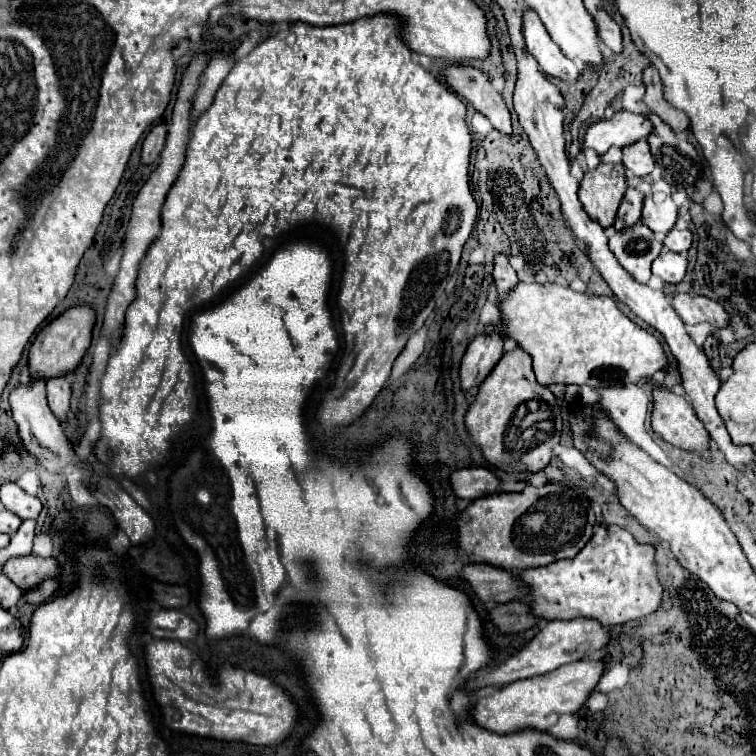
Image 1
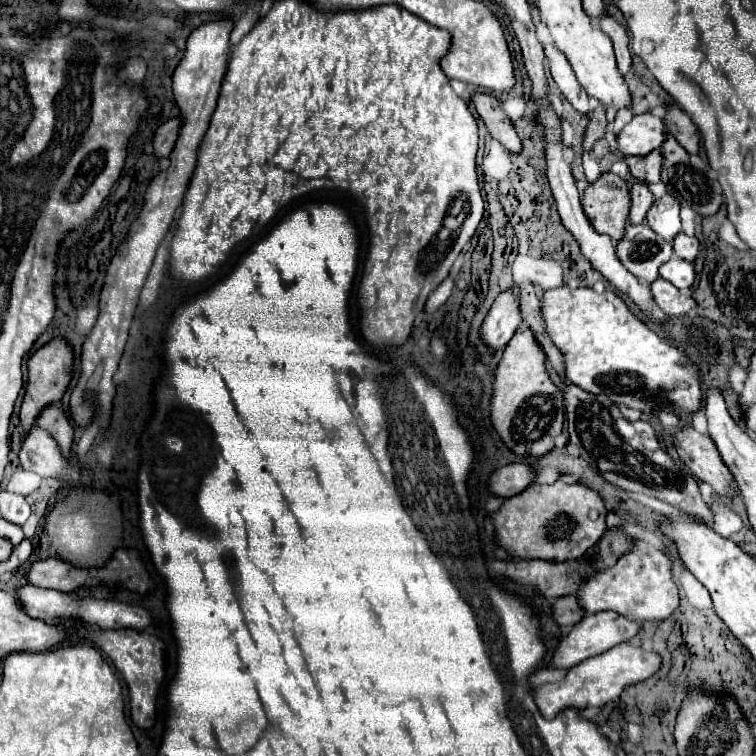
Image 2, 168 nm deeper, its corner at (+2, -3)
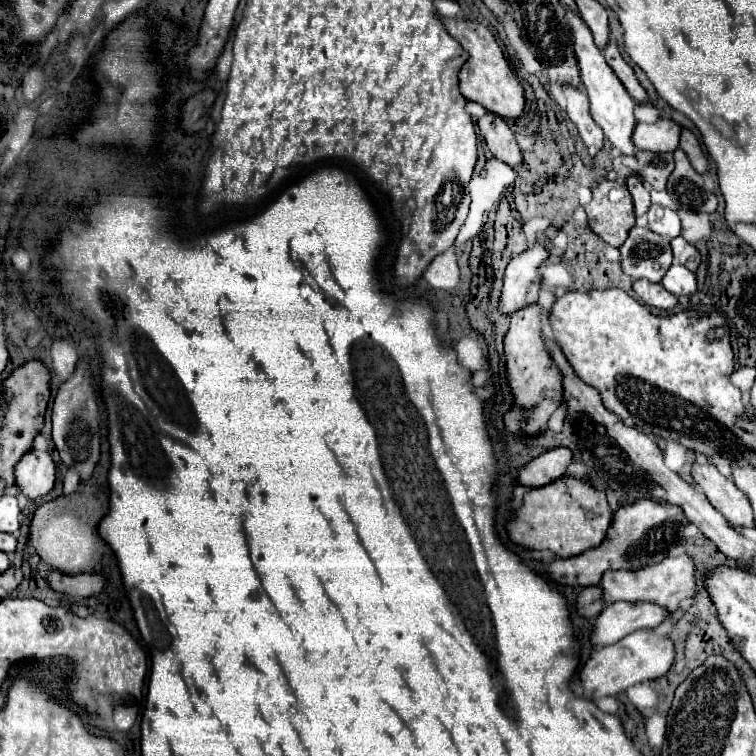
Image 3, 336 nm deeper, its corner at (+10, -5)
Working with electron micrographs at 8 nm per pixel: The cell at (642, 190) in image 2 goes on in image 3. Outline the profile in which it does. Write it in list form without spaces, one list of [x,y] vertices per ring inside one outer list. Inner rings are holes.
[[[629,176],[627,178],[627,190],[633,196],[633,206],[635,206],[635,216],[643,216],[649,210],[649,192],[645,188],[645,184],[637,178],[637,176]]]

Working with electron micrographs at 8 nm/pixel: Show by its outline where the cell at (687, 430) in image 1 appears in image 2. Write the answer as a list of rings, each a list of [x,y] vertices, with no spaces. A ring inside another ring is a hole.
[[[683,428],[675,434],[675,446],[681,460],[701,482],[709,484],[721,498],[735,498],[735,478],[709,436],[699,434],[695,428]]]

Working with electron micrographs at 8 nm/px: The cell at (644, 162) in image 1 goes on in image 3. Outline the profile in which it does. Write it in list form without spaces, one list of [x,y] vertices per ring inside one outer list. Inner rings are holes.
[[[637,152],[635,154],[639,172],[637,176],[647,182],[655,190],[663,190],[667,184],[667,176],[673,170],[673,156],[667,154],[653,154],[653,152]]]

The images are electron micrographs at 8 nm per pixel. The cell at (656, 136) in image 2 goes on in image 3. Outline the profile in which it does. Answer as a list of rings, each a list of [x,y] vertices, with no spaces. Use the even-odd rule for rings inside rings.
[[[659,118],[653,124],[637,124],[633,130],[633,144],[647,152],[673,152],[679,146],[679,134],[679,124]]]

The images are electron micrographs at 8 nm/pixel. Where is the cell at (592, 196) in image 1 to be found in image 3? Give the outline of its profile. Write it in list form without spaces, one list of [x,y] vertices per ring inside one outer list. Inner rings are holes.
[[[601,180],[593,188],[593,198],[585,204],[585,212],[589,216],[591,230],[601,236],[607,244],[619,248],[625,242],[629,228],[635,224],[633,202],[631,196],[625,192],[621,202],[609,200],[609,190],[615,188],[613,182]]]

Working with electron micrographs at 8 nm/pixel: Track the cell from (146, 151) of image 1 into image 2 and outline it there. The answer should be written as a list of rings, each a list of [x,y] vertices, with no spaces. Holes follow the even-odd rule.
[[[171,118],[167,122],[163,122],[157,132],[155,132],[155,138],[153,138],[153,148],[155,148],[155,154],[159,158],[165,158],[171,154],[177,138],[179,138],[179,130],[181,130],[183,122],[181,118]]]

